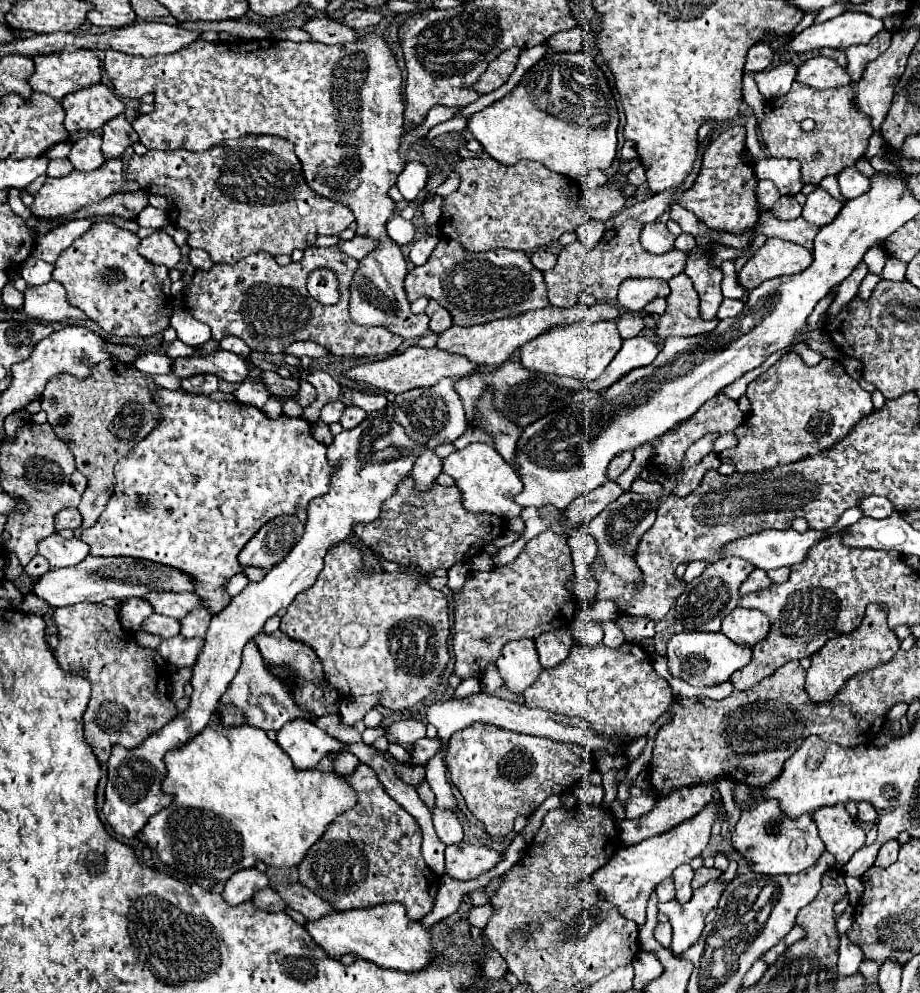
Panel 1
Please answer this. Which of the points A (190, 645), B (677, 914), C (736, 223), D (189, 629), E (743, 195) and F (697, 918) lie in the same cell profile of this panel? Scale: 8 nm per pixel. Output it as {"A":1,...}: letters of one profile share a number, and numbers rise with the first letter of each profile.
{"A":1,"B":2,"C":3,"D":4,"E":3,"F":2}

